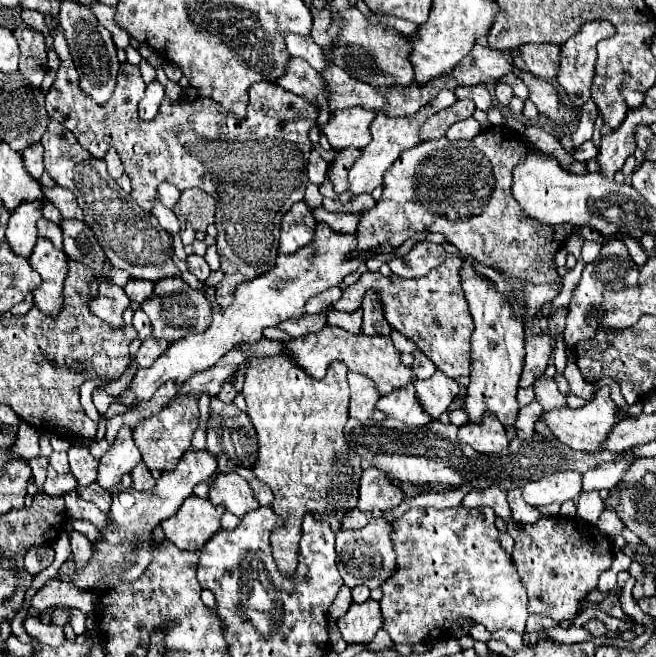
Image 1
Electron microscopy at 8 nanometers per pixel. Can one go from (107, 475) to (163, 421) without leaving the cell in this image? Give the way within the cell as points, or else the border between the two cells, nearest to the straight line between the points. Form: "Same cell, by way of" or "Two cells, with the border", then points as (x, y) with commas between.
Two cells, with the border (133, 431), (133, 439), (136, 443), (136, 446), (138, 447), (138, 450), (140, 450), (141, 452), (142, 461)

